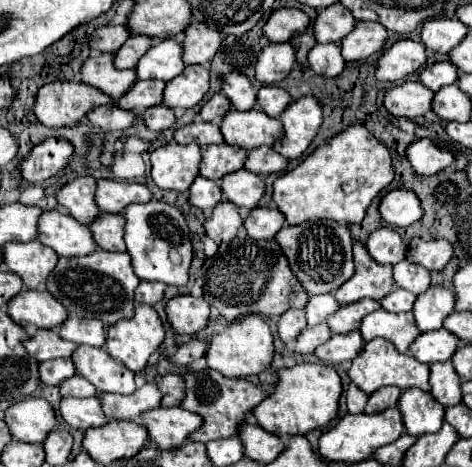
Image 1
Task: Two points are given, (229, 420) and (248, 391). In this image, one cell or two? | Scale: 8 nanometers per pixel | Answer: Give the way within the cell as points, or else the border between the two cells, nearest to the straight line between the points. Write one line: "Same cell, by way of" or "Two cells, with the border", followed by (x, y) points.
Same cell, by way of (248, 404)

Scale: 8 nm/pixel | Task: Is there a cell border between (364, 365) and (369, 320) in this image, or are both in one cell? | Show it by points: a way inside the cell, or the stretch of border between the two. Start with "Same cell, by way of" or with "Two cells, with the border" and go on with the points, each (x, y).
Two cells, with the border (366, 342), (372, 341), (376, 338), (388, 339), (399, 350), (399, 353), (405, 354), (410, 352)

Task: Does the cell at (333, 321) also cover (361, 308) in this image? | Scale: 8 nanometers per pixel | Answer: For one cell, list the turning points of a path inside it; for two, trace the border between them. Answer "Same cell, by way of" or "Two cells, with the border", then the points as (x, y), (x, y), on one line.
Same cell, by way of (348, 318)

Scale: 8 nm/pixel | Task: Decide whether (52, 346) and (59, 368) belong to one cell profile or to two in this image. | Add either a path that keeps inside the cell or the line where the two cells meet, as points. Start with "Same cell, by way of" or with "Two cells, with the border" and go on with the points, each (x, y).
Two cells, with the border (40, 364), (44, 363), (45, 361), (50, 361), (53, 359), (72, 357)

